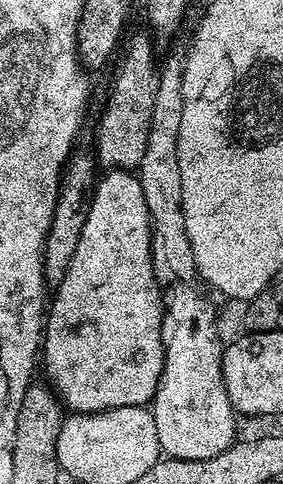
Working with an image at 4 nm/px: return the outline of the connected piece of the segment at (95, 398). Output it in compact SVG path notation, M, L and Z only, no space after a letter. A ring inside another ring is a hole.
M111 169L97 178L88 208L82 218L82 229L78 232L78 241L74 244L74 252L69 254L70 266L66 269L66 278L58 285L58 294L54 302L49 302L48 316L44 321L44 357L46 353L46 373L51 377L53 388L63 406L74 413L99 413L105 409L116 407L149 406L154 400L154 393L162 378L165 365L166 348L162 345L162 290L158 288L158 280L154 277L154 256L150 250L150 216L148 203L144 203L142 184L133 172L125 169Z

